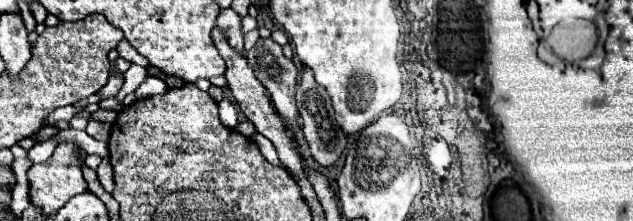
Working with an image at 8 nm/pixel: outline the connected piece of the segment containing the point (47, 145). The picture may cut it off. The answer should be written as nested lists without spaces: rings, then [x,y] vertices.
[[[66,130],[66,132],[62,132],[62,134],[58,134],[56,138],[52,138],[52,140],[46,140],[46,142],[36,142],[30,150],[28,150],[28,158],[34,162],[34,164],[40,164],[40,162],[46,162],[48,160],[48,156],[52,154],[52,150],[56,148],[56,144],[58,142],[62,142],[62,140],[70,140],[70,136],[74,136],[74,132],[70,132],[70,130]]]

